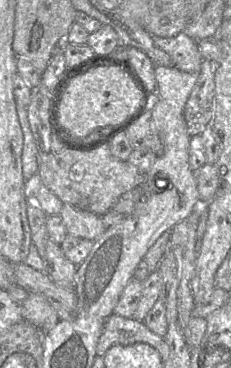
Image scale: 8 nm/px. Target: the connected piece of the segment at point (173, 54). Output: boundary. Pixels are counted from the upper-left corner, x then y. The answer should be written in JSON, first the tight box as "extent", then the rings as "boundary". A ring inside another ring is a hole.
{"extent":[150,31,203,75],"boundary":[[[184,31],[170,38],[150,36],[155,45],[171,57],[177,69],[199,75],[203,57],[197,43]]]}

